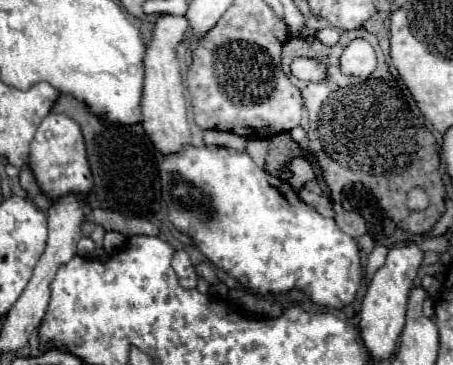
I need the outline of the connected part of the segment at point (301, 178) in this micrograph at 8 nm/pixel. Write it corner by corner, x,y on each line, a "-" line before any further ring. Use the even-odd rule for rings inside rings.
295,158
291,160
289,164
289,170
291,170
291,178
287,178
287,182
291,184
291,188
295,192
299,192
307,182
311,182
315,178
313,174
313,164
305,158

